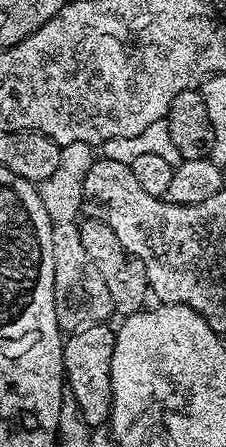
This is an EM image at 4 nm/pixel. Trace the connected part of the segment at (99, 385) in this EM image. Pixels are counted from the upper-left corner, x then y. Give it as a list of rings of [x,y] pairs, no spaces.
[[[101,324],[69,333],[64,338],[64,380],[67,393],[78,404],[80,415],[89,428],[103,426],[112,416],[110,360],[114,356],[116,331]]]

